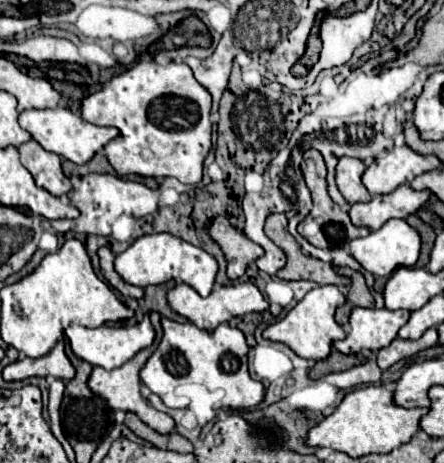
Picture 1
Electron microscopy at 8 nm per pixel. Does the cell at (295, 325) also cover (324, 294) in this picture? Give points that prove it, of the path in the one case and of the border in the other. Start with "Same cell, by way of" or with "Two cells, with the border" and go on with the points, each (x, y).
Same cell, by way of (312, 313)

